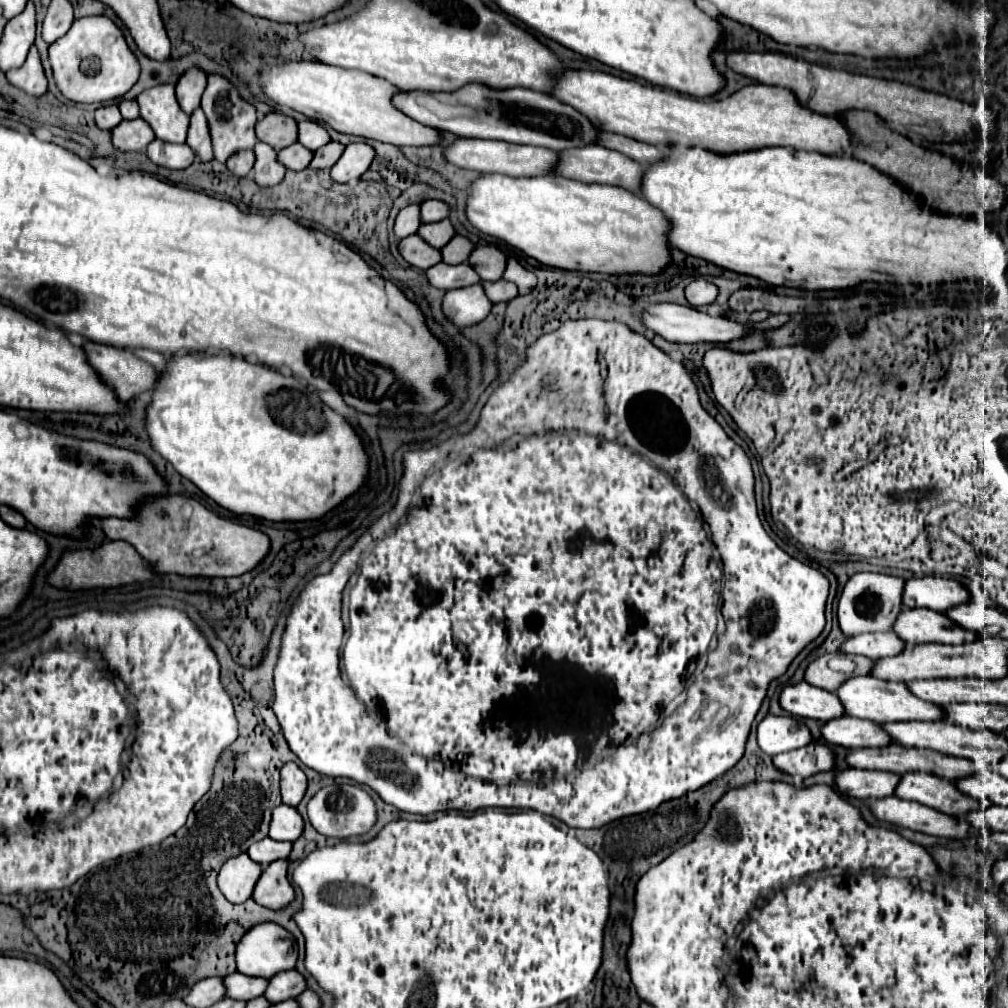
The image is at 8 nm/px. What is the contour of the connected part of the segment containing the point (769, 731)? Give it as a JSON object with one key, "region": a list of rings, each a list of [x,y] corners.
{"region":[[[768,714],[758,724],[758,744],[762,752],[776,756],[780,752],[796,750],[812,742],[812,734],[806,724],[792,716],[772,716]]]}

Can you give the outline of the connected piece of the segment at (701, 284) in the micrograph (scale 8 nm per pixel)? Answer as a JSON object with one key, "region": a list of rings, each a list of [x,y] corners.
{"region":[[[694,280],[686,286],[686,300],[692,306],[706,306],[712,304],[718,296],[718,288],[706,280]]]}

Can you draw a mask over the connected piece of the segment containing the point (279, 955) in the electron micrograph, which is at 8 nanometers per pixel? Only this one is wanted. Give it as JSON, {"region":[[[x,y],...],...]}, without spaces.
{"region":[[[264,922],[254,926],[250,932],[244,934],[244,938],[236,946],[236,964],[238,972],[246,976],[260,976],[260,978],[272,978],[278,972],[292,970],[298,960],[298,946],[294,942],[294,936],[284,930],[278,924]]]}

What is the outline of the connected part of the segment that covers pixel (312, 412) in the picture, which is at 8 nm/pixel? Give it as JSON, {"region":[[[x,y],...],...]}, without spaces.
{"region":[[[174,356],[152,390],[148,434],[154,450],[216,504],[234,514],[248,514],[272,522],[324,518],[366,484],[370,470],[370,456],[364,450],[362,438],[314,390],[308,390],[294,376],[284,376],[262,364],[250,364],[244,358],[234,360],[232,356]]]}

